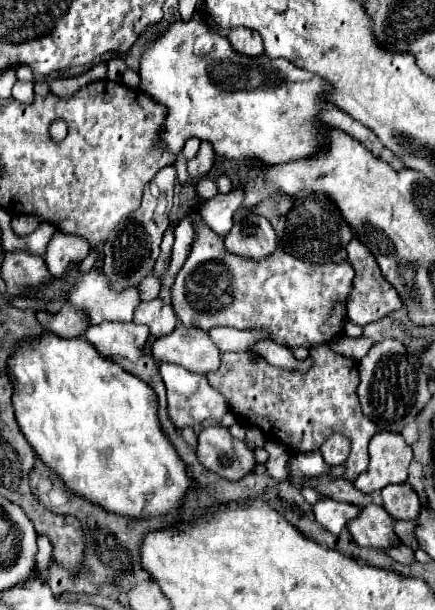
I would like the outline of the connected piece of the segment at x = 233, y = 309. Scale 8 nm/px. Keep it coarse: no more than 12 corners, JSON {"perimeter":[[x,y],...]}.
{"perimeter":[[194,208],[172,286],[184,326],[270,332],[290,350],[348,322],[348,258],[226,250]]}

